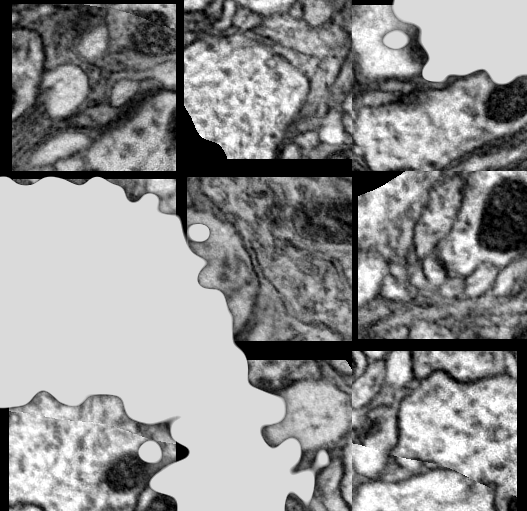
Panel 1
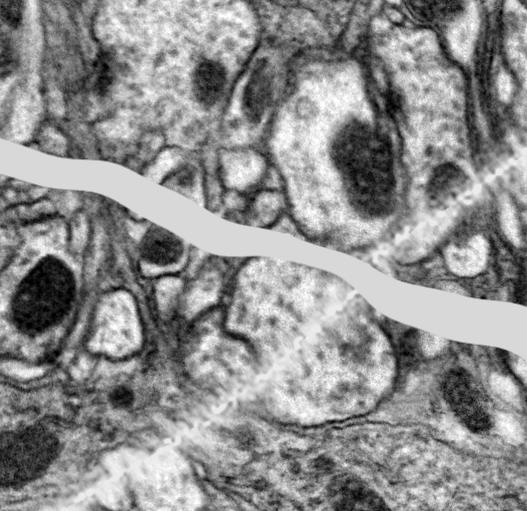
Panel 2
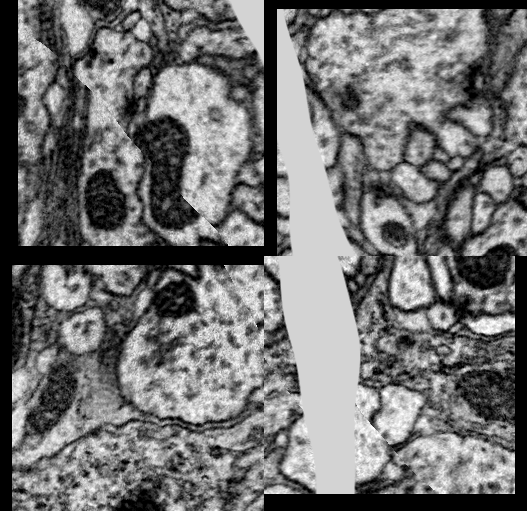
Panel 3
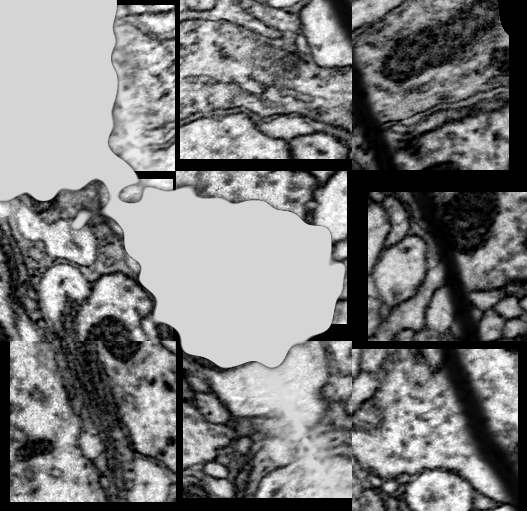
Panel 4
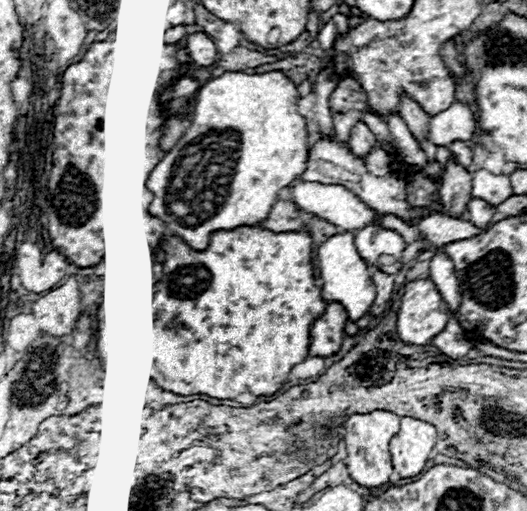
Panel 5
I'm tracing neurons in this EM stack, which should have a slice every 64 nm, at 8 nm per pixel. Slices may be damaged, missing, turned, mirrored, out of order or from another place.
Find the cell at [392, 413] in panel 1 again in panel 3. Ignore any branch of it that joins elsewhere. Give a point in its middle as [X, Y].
[252, 200]

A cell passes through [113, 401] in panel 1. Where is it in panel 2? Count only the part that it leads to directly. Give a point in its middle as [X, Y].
[168, 56]

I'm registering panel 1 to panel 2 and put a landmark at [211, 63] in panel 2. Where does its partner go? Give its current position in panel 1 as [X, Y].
[112, 484]

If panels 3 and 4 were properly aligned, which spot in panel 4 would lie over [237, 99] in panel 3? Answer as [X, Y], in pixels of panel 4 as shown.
[316, 381]

